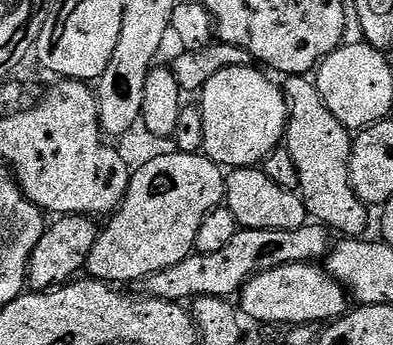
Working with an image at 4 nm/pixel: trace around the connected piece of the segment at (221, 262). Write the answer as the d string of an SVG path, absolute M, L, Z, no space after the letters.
M307 223L291 231L267 231L266 229L238 228L235 239L214 253L193 252L183 263L167 267L155 275L146 277L144 292L150 297L178 303L192 302L195 297L224 297L233 299L241 292L245 282L263 271L271 271L284 265L317 263L329 256L330 230L320 223Z

